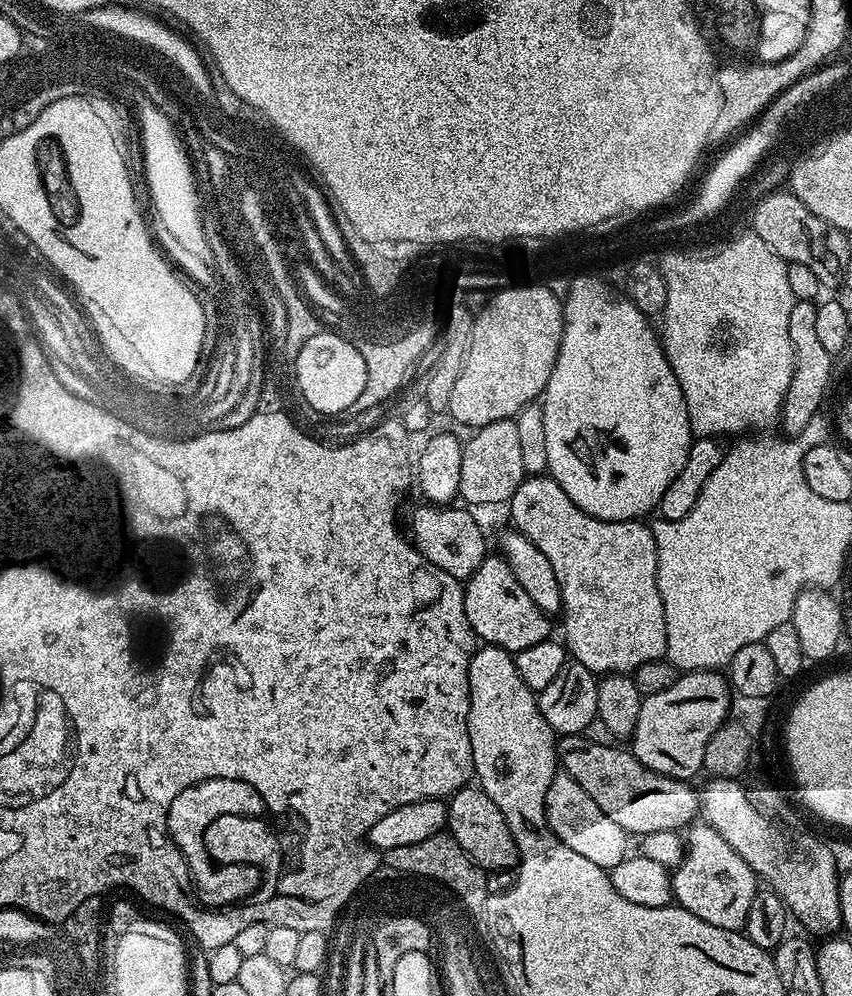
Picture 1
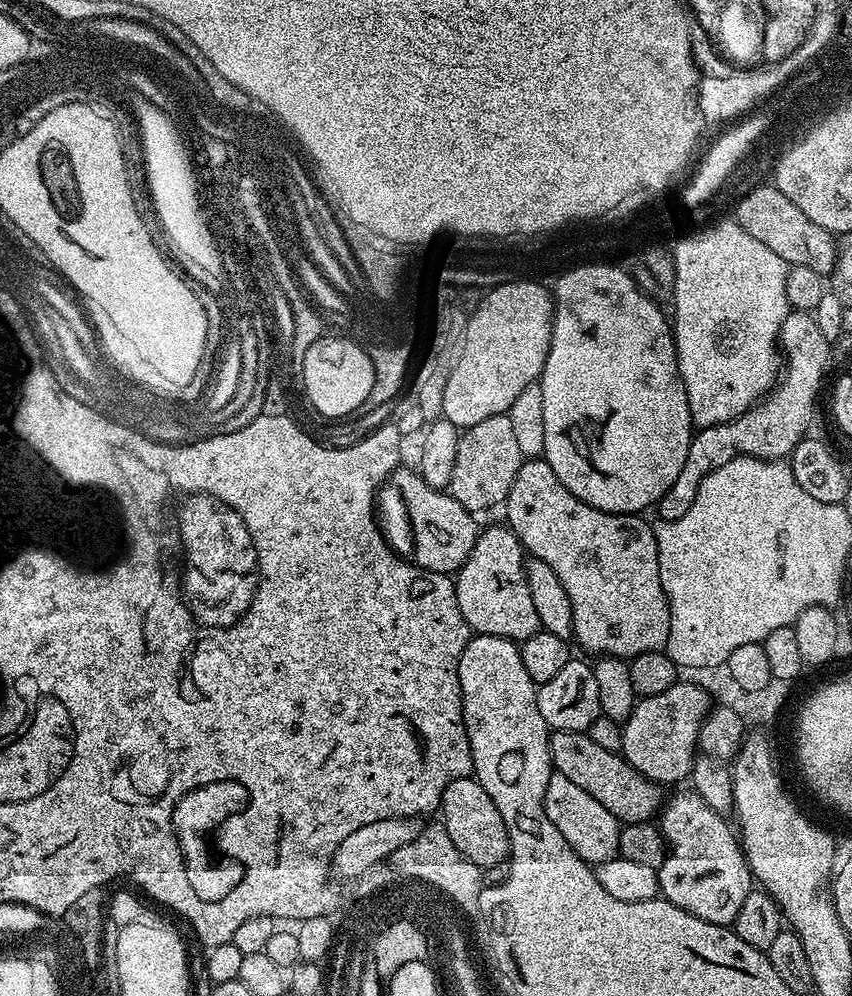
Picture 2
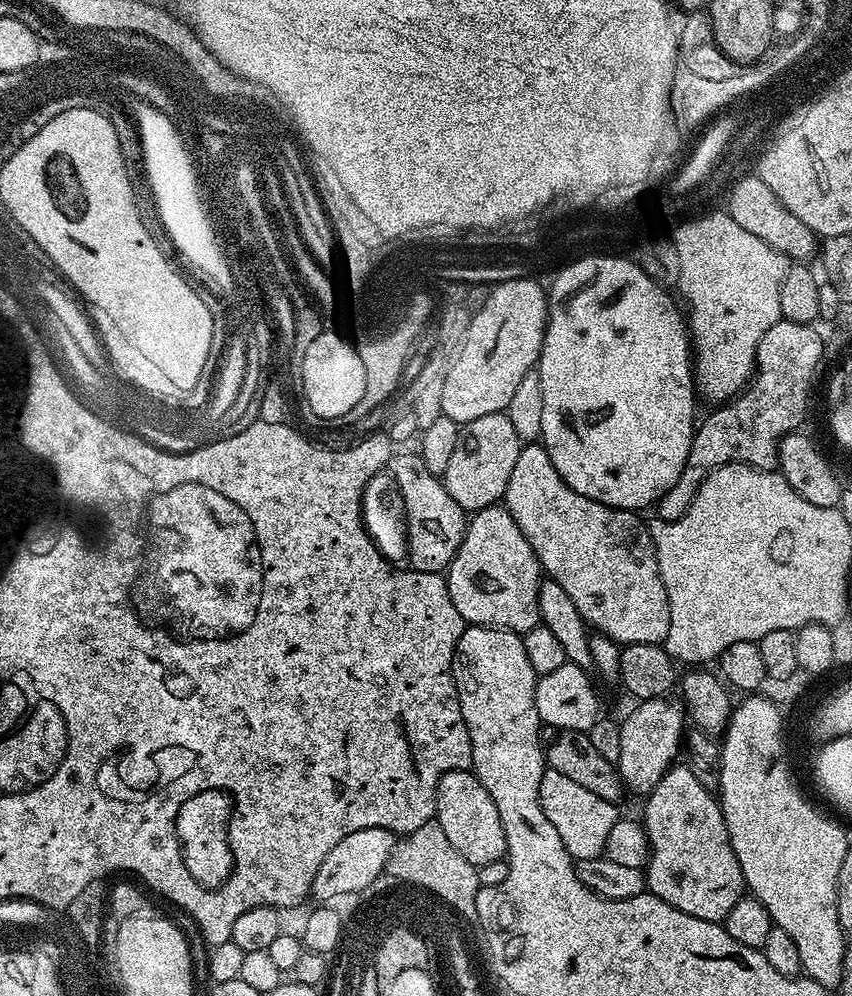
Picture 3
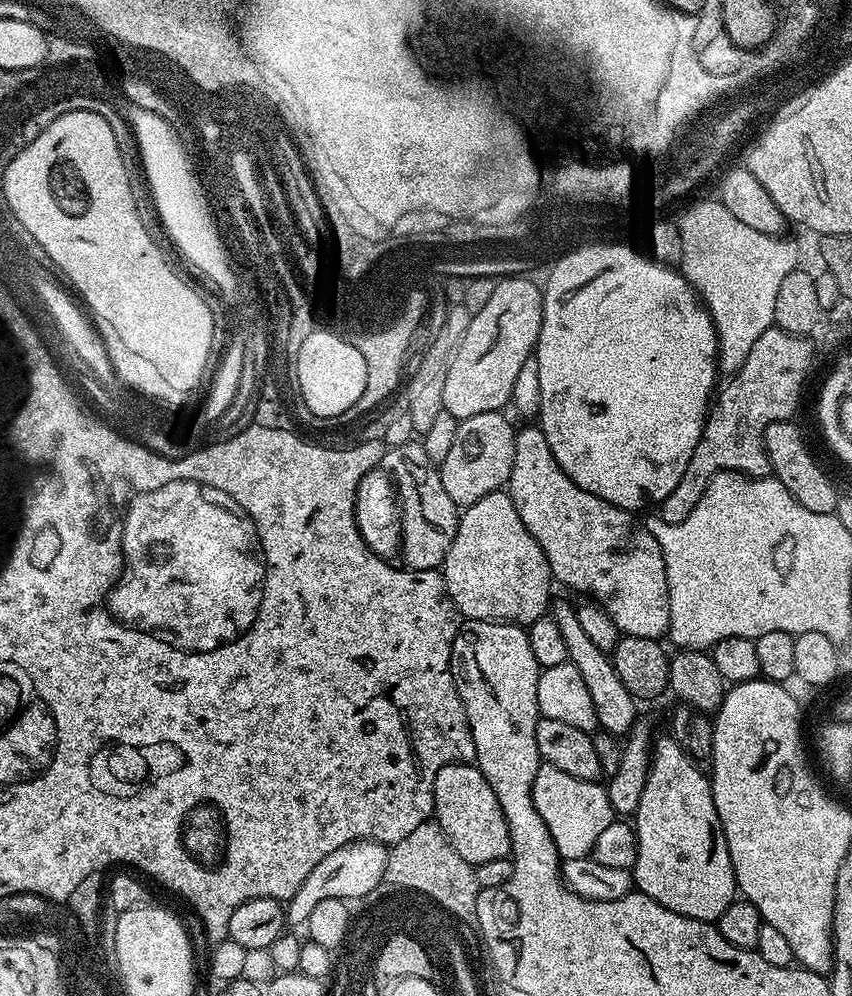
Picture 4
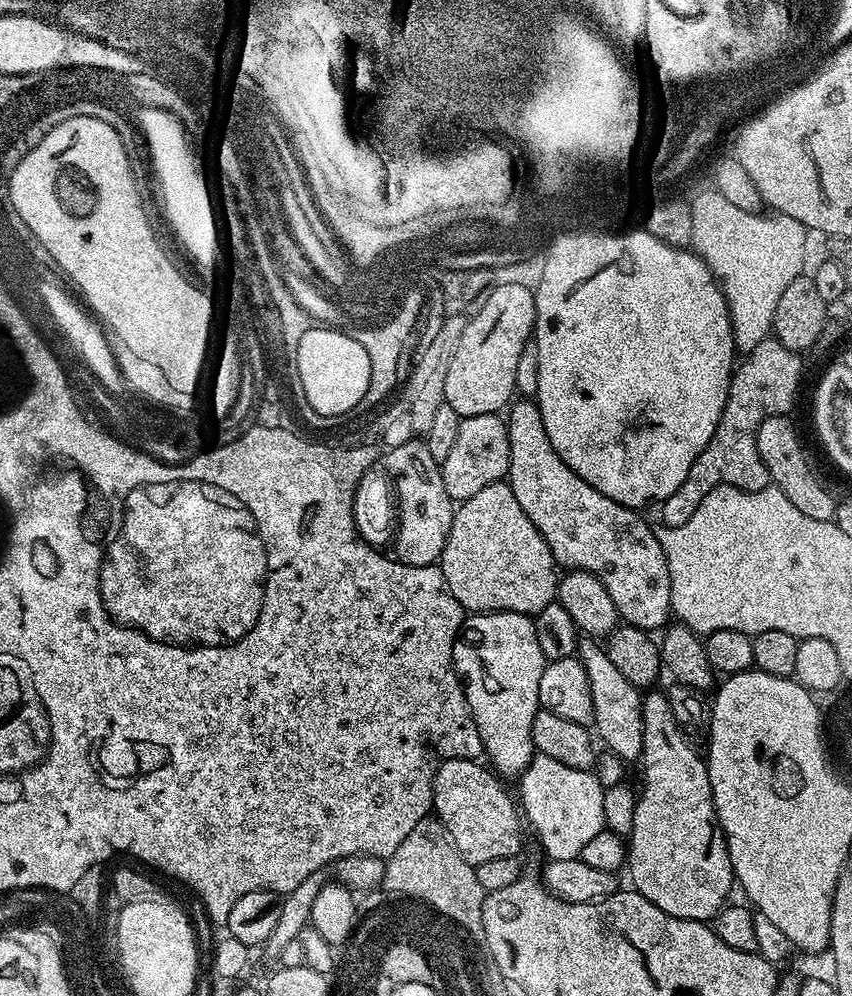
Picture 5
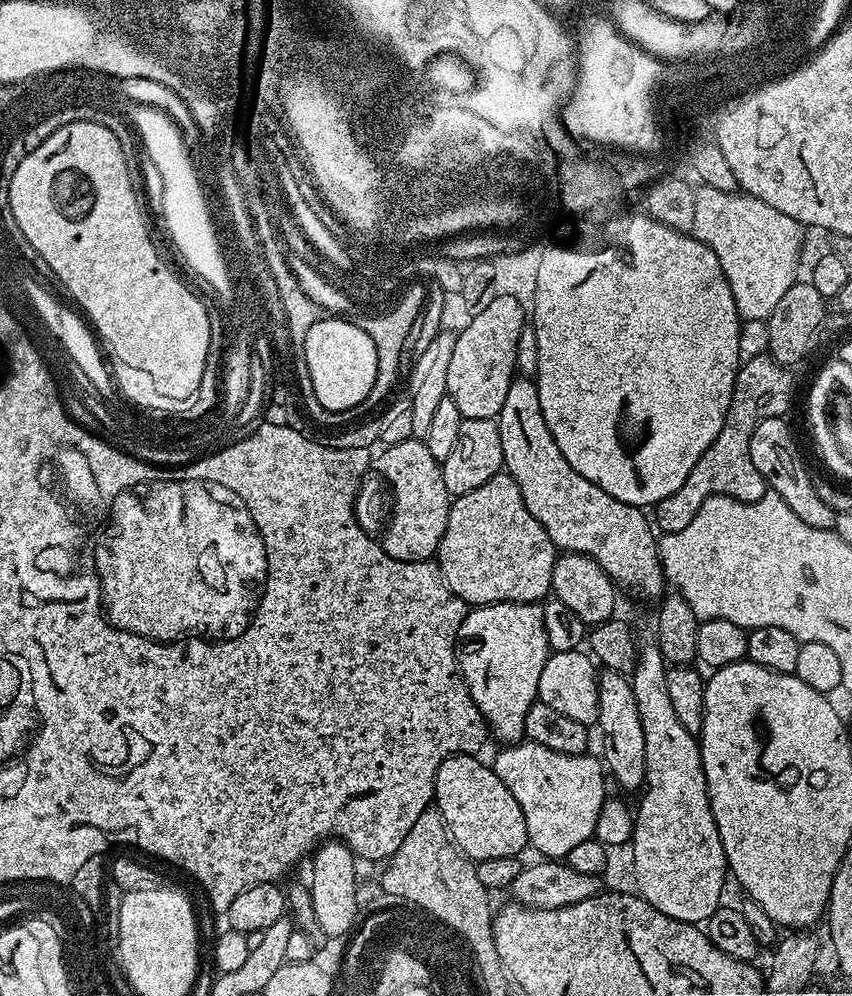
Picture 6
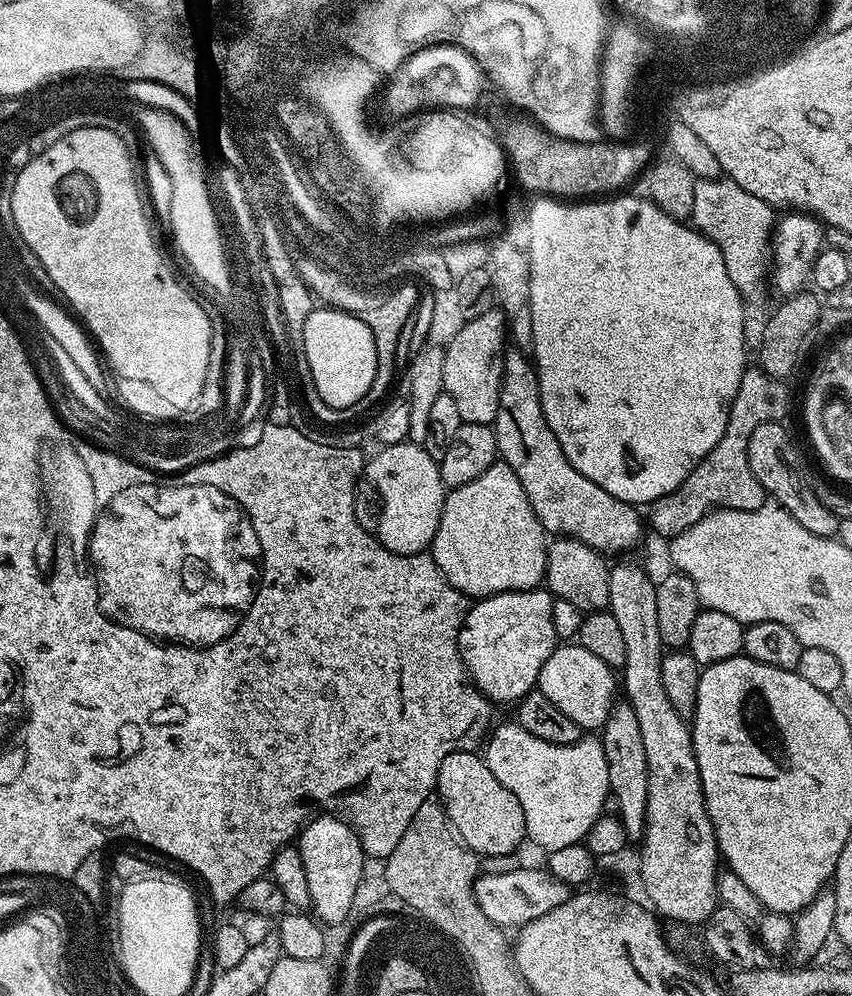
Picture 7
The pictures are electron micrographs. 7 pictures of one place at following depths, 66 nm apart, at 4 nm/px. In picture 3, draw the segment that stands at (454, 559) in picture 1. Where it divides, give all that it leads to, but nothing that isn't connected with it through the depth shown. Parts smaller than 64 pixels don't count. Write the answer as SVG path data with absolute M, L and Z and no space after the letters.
M397 451L390 461L390 473L397 480L405 500L405 518L408 523L407 563L418 572L443 573L448 563L462 546L469 517L462 506L450 498L441 477L426 470L426 462L415 451Z

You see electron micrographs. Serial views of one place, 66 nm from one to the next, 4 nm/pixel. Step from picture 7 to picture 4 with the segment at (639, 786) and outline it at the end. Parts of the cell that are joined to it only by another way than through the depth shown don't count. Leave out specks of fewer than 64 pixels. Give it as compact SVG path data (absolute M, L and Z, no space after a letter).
M553 603L550 615L554 622L558 622L558 631L566 641L568 663L576 667L578 674L582 674L586 690L590 690L590 698L594 701L594 714L598 714L599 727L617 738L627 737L632 725L638 719L636 713L638 701L630 694L630 690L626 690L626 686L622 686L622 678L618 678L618 670L614 670L611 655L598 650L598 646L594 646L594 641L582 631L582 626L578 626L578 614L571 603L569 605Z

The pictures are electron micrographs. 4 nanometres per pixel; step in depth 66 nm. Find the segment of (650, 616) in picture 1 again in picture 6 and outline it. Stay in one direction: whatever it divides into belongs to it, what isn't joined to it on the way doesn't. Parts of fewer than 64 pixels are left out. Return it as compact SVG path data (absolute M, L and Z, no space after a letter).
M522 375L513 379L510 390L506 390L506 402L502 402L498 423L502 434L503 471L518 482L526 510L538 518L556 549L594 558L621 589L629 588L644 600L659 601L666 592L664 567L660 564L658 536L649 517L648 520L644 517L645 509L610 498L602 486L594 486L594 482L582 478L582 474L562 458L550 426L546 426L535 379Z

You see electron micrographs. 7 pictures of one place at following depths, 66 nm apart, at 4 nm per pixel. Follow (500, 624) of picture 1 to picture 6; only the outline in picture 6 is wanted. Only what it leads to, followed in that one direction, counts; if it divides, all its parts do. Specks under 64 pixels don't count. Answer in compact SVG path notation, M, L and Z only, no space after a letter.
M502 470L494 478L490 478L490 482L478 486L478 490L470 490L470 494L462 494L452 500L450 514L446 518L446 534L442 534L435 559L450 590L458 594L465 605L479 606L502 602L540 604L551 593L557 555L558 550L554 542L550 542L550 534L546 534L538 518L534 518L534 514L526 510L518 482L514 482L514 478Z

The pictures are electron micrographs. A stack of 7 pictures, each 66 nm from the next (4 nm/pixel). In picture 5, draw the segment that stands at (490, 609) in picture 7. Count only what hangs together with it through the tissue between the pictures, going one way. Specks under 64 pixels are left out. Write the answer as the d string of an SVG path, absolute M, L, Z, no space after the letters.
M477 612L465 615L460 635L452 647L452 663L464 686L466 702L484 743L483 755L486 760L488 756L487 763L501 777L519 777L533 758L532 727L534 718L542 711L538 685L542 683L542 670L546 661L538 646L535 619L517 612Z

